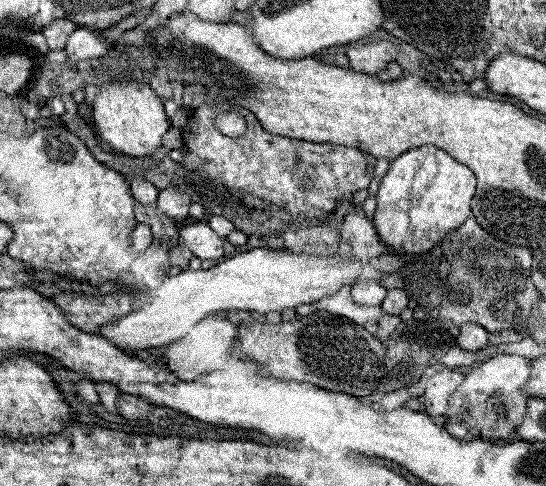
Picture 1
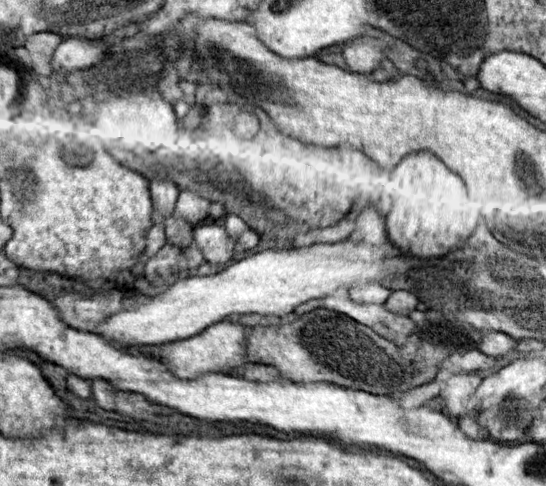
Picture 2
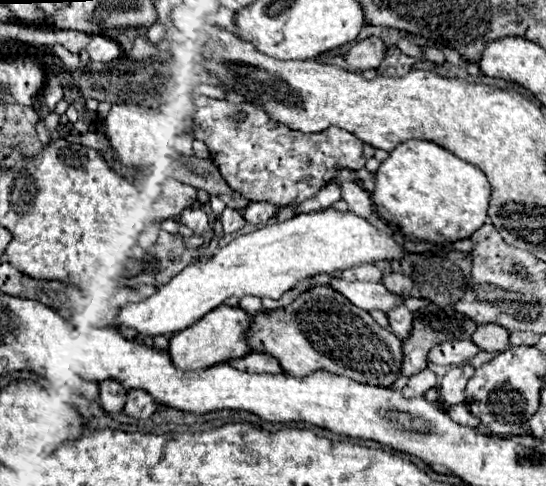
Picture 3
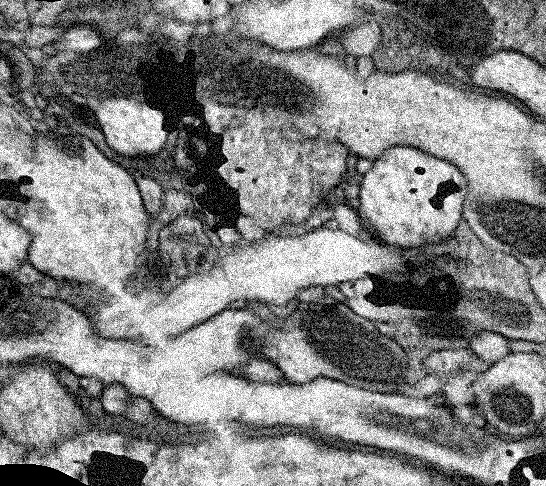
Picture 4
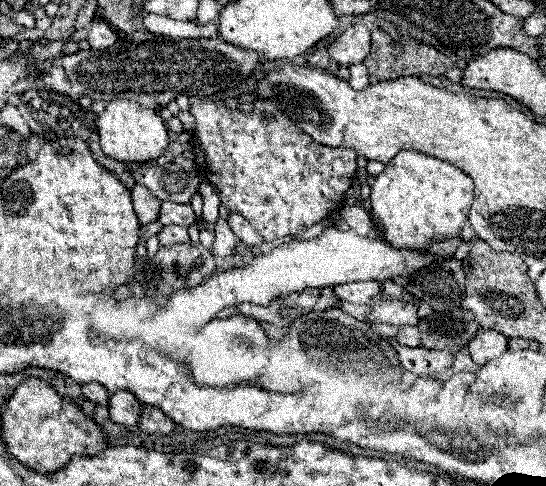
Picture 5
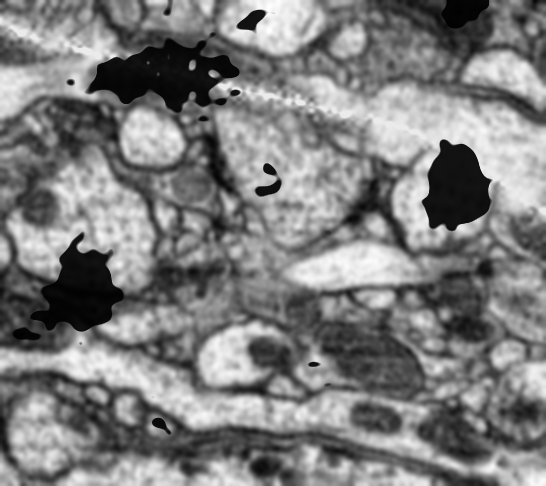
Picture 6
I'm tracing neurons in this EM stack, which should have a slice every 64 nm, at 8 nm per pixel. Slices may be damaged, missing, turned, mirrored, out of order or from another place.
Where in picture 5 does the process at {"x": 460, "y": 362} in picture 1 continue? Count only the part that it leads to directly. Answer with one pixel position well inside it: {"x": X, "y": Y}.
{"x": 425, "y": 363}

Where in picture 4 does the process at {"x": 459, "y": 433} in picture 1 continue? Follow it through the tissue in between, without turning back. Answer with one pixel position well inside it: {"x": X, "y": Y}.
{"x": 467, "y": 414}

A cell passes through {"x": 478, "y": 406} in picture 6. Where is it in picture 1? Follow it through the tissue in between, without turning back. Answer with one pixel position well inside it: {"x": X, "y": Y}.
{"x": 443, "y": 383}

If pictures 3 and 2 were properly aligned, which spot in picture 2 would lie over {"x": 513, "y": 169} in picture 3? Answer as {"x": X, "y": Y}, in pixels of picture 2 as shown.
{"x": 489, "y": 174}

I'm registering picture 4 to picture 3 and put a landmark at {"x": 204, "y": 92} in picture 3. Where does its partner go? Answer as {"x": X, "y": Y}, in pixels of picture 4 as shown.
{"x": 205, "y": 98}

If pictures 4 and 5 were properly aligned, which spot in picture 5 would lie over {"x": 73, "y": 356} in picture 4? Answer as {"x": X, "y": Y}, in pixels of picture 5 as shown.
{"x": 69, "y": 362}

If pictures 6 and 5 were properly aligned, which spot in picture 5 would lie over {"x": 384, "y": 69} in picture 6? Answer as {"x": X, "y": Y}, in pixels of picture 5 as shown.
{"x": 384, "y": 71}

